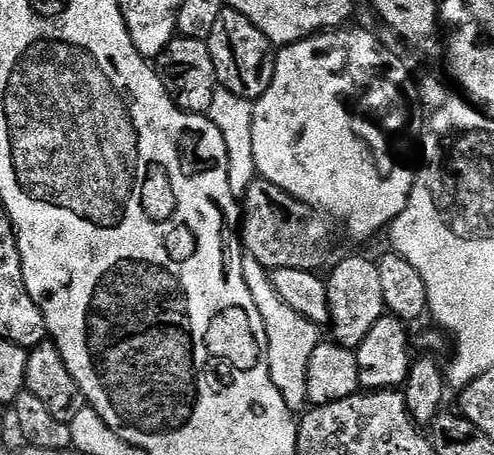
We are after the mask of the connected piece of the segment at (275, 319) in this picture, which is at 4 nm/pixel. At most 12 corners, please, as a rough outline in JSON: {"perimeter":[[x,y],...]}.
{"perimeter":[[245,256],[243,282],[267,330],[271,382],[306,411],[307,362],[322,329],[291,310],[270,269]]}

